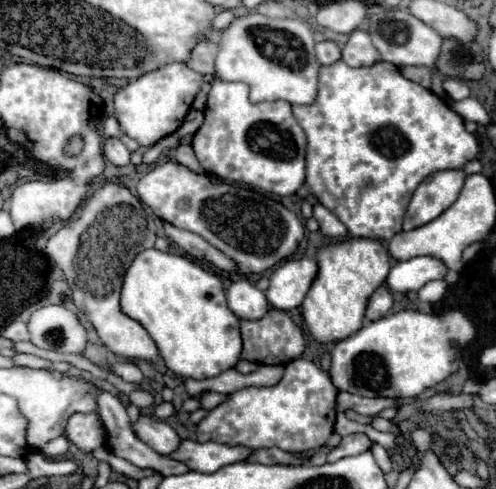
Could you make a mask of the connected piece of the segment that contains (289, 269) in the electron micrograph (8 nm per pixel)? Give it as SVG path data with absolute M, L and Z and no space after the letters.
M290 259L274 269L270 275L270 287L266 289L266 299L272 307L288 311L302 303L304 295L308 293L318 265L314 259Z

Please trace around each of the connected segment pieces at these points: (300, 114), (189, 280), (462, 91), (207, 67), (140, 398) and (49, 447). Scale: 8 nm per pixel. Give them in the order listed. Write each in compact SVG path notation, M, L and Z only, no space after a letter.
M342 59L332 65L322 65L318 71L318 95L312 105L292 105L292 113L300 127L306 133L306 187L310 195L314 195L324 207L328 207L346 227L352 237L378 237L378 239L392 239L398 231L402 231L402 217L410 203L410 197L414 189L432 173L444 171L444 169L462 169L468 161L472 161L478 153L478 141L472 133L464 129L464 119L454 113L438 95L434 95L430 89L424 89L422 85L402 77L400 69L392 63L380 61L372 67L348 67Z
M142 251L124 277L122 311L150 333L166 367L176 375L208 379L240 361L240 319L226 305L220 277L182 255Z
M446 79L446 81L444 81L444 89L446 89L446 93L448 93L454 101L460 101L460 99L464 99L464 97L470 95L468 85L466 85L464 81L460 81L460 79Z
M200 41L188 59L188 67L202 73L202 75L212 75L214 73L214 57L216 57L218 47L212 41Z
M134 391L128 395L128 399L138 407L138 409L150 409L154 407L154 397L146 391Z
M62 435L62 437L56 437L56 439L52 439L50 443L46 443L46 447L42 449L42 453L54 457L54 455L66 453L66 449L68 449L68 439Z

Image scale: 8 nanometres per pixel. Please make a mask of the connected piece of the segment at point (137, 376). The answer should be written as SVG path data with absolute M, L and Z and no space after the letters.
M120 363L114 367L114 373L120 375L124 381L130 381L130 383L142 381L142 371L134 363Z

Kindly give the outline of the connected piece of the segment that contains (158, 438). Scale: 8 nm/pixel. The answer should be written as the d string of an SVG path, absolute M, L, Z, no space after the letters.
M140 415L138 421L132 423L132 429L140 441L144 441L148 447L152 447L156 453L162 455L172 453L180 443L180 437L170 425L162 421L154 421L148 415Z

